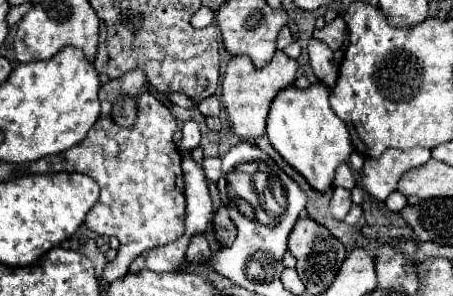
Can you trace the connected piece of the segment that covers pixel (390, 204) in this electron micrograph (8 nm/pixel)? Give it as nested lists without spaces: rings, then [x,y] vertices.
[[[392,191],[384,203],[386,203],[386,207],[390,211],[402,211],[406,207],[406,197],[402,193],[398,193],[398,191]]]

